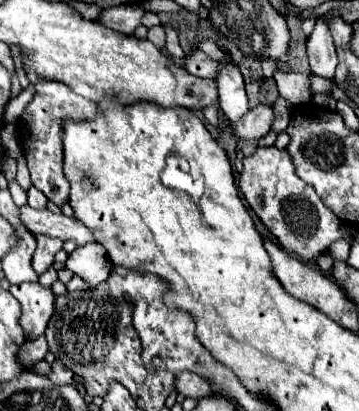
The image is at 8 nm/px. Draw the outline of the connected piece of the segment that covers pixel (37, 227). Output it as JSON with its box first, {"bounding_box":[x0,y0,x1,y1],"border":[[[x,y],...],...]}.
{"bounding_box":[21,206,97,246],"border":[[[21,206],[21,220],[31,230],[31,234],[47,234],[59,240],[75,240],[77,246],[85,246],[89,242],[97,242],[91,228],[81,224],[75,218],[67,218],[63,214],[53,214],[49,210],[35,210],[31,206]]]}

